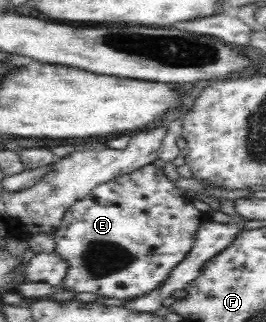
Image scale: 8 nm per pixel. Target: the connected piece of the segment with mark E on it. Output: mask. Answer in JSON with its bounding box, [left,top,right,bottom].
[53,163,211,300]

